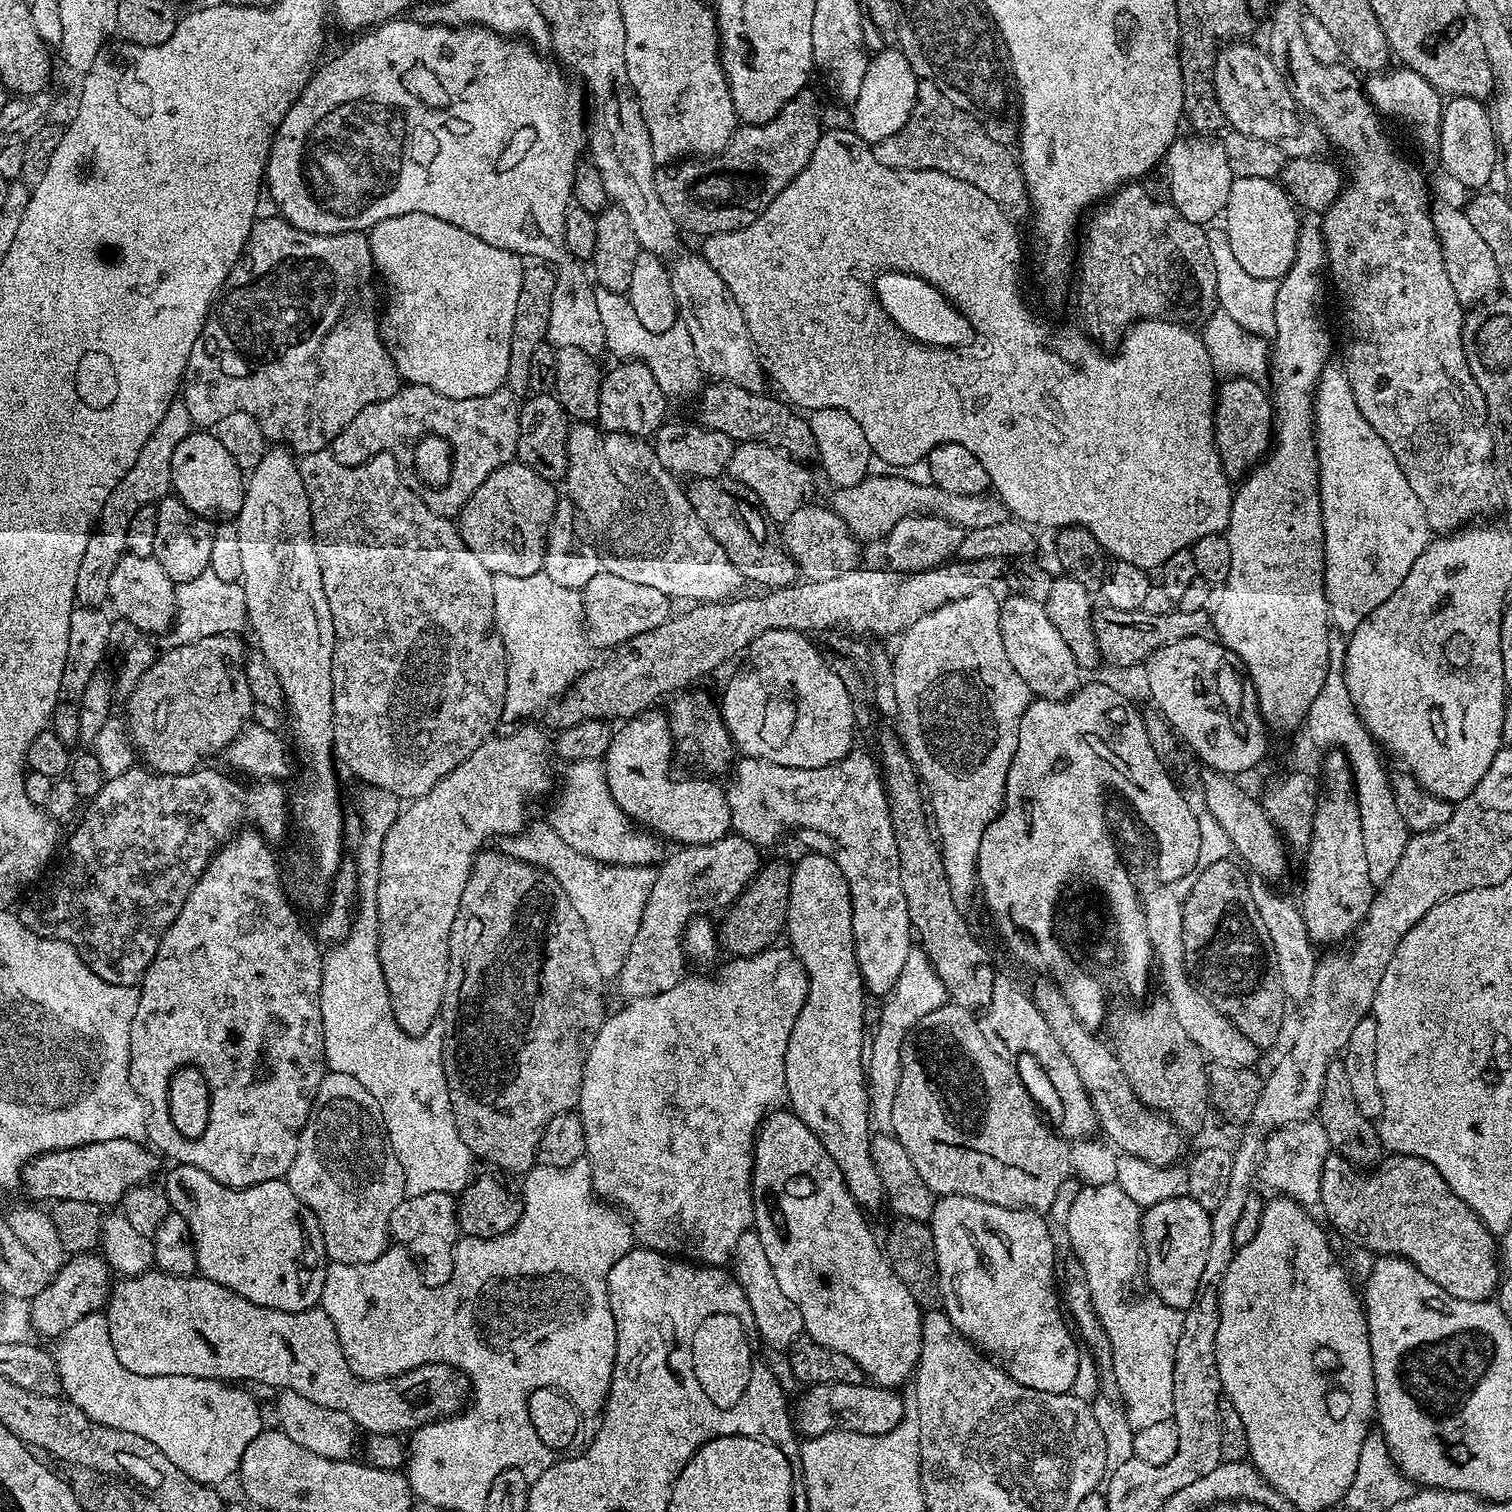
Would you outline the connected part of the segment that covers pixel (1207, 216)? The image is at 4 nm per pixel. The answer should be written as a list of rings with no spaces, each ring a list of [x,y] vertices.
[[[1200,134],[1184,135],[1179,135],[1168,147],[1164,159],[1170,178],[1172,204],[1187,221],[1204,226],[1223,213],[1234,177],[1221,141]]]

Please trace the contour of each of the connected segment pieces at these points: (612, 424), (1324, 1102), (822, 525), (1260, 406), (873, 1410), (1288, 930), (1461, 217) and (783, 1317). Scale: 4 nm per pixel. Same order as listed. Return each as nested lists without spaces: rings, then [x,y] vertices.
[[[620,362],[616,365],[618,365],[617,368],[603,373],[600,382],[599,427],[606,432],[625,432],[628,436],[651,437],[666,420],[664,391],[659,388],[654,374],[644,363],[640,362],[635,365],[636,372],[632,372],[633,365],[631,363]]]
[[[1343,1059],[1330,1062],[1326,1078],[1322,1080],[1322,1098],[1318,1109],[1318,1119],[1332,1143],[1332,1151],[1344,1156],[1357,1166],[1372,1166],[1381,1159],[1382,1145],[1380,1134],[1374,1120],[1362,1114],[1357,1099],[1354,1098],[1349,1071]]]
[[[809,502],[803,508],[794,510],[790,518],[783,521],[782,539],[784,548],[790,558],[796,563],[799,575],[804,580],[825,580],[838,578],[850,570],[861,567],[861,541],[856,539],[842,518],[832,511],[831,507],[824,508],[817,502]]]
[[[1233,376],[1225,379],[1219,385],[1216,393],[1216,449],[1229,481],[1239,481],[1249,469],[1259,464],[1273,443],[1274,405],[1271,395],[1267,391],[1264,393],[1264,386],[1258,380],[1248,380],[1244,376]]]
[[[871,1382],[862,1384],[814,1384],[805,1387],[799,1393],[798,1399],[794,1404],[794,1427],[801,1437],[809,1438],[814,1436],[826,1435],[827,1432],[857,1432],[858,1434],[886,1434],[902,1422],[906,1415],[904,1400],[900,1397],[901,1393],[894,1388],[881,1388],[880,1385]]]
[[[1248,872],[1250,895],[1254,897],[1254,906],[1258,906],[1258,918],[1270,934],[1272,957],[1276,960],[1278,974],[1282,974],[1282,986],[1285,997],[1303,1001],[1310,994],[1310,982],[1314,982],[1314,970],[1318,963],[1318,952],[1306,930],[1299,907],[1284,896],[1272,893],[1273,885],[1262,878],[1262,874]]]
[[[1433,203],[1430,211],[1438,242],[1442,246],[1446,274],[1450,278],[1450,286],[1454,286],[1454,294],[1460,305],[1471,306],[1489,299],[1501,287],[1498,265],[1485,239],[1474,230],[1465,209],[1460,206],[1455,208],[1452,204]]]
[[[755,1230],[744,1232],[742,1238],[738,1238],[738,1246],[732,1251],[730,1268],[736,1281],[742,1286],[742,1294],[746,1294],[746,1302],[750,1302],[755,1335],[757,1332],[773,1348],[773,1353],[787,1353],[804,1332],[802,1310],[798,1310],[798,1306],[790,1302],[790,1298],[786,1298],[782,1286],[778,1286],[778,1278],[774,1278],[770,1258],[766,1258],[766,1250],[762,1247],[762,1238],[758,1238]]]

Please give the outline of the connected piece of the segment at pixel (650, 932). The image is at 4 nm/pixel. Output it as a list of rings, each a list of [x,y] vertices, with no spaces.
[[[729,834],[722,840],[715,840],[712,844],[685,844],[675,850],[677,852],[673,856],[672,853],[665,855],[662,863],[656,868],[654,890],[650,890],[650,898],[646,898],[646,910],[642,910],[638,934],[634,934],[634,942],[630,942],[630,950],[626,954],[618,977],[620,992],[624,995],[625,1001],[646,998],[650,994],[662,994],[662,990],[670,990],[670,986],[684,979],[686,949],[682,941],[688,921],[701,914],[708,914],[711,908],[723,909],[731,905],[760,871],[762,863],[761,857],[756,857],[757,849],[735,834]]]

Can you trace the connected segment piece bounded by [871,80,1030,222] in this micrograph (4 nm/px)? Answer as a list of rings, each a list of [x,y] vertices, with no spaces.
[[[920,80],[916,86],[916,105],[902,130],[898,134],[890,134],[890,138],[882,138],[882,142],[871,145],[874,158],[882,166],[905,168],[906,170],[942,170],[954,178],[962,178],[962,182],[970,182],[970,186],[978,186],[982,194],[987,194],[1002,214],[1006,214],[1014,222],[1027,217],[1030,212],[1030,197],[1024,175],[1020,169],[1019,159],[1013,149],[1006,144],[994,142],[990,134],[986,134],[984,125],[966,110],[954,106],[950,98],[930,80]]]

